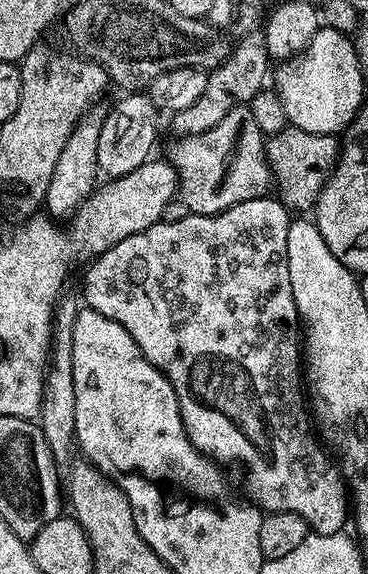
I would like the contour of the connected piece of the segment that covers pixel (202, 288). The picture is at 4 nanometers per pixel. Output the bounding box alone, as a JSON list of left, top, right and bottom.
[85,196,348,534]

